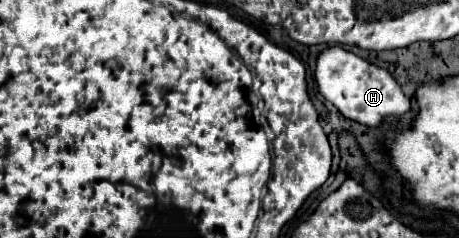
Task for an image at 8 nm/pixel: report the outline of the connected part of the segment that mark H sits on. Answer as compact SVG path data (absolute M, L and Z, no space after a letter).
M341 46L325 48L319 54L315 80L317 80L319 92L329 102L333 102L345 118L365 126L379 126L379 122L385 116L401 116L411 108L409 98L401 92L399 84L393 80L393 76L387 70L365 62L363 58L343 50Z

